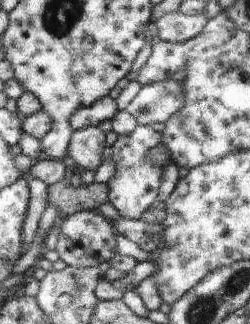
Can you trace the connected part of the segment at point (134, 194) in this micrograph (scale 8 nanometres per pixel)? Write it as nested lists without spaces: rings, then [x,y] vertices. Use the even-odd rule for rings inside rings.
[[[137,125],[131,134],[119,135],[112,145],[112,159],[116,164],[116,173],[108,180],[108,202],[111,202],[121,217],[139,219],[143,212],[153,204],[162,181],[163,168],[149,164],[150,150],[163,140],[163,133],[153,127]]]

